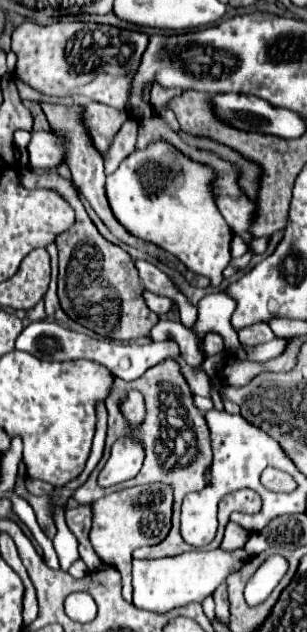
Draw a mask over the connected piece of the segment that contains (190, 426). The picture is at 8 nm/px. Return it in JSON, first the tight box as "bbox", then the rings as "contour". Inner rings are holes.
{"bbox":[73,361,211,559],"contour":[[[163,361],[157,367],[149,369],[141,379],[135,379],[135,381],[119,379],[117,389],[119,391],[111,393],[111,399],[107,399],[107,403],[105,403],[108,413],[108,430],[106,446],[101,461],[99,461],[99,467],[91,473],[87,483],[75,491],[73,497],[79,501],[79,505],[89,505],[103,495],[109,495],[113,491],[121,491],[121,489],[133,487],[133,485],[147,485],[147,483],[171,485],[173,487],[173,527],[171,527],[167,539],[159,545],[138,548],[133,553],[133,559],[163,559],[163,557],[175,557],[175,555],[181,555],[185,551],[191,551],[191,547],[181,539],[180,535],[181,501],[189,491],[201,491],[205,487],[205,469],[211,463],[211,441],[209,441],[207,423],[205,423],[203,415],[195,409],[191,391],[189,391],[189,387],[179,371],[179,365],[175,361]],[[131,385],[135,385],[137,391],[141,391],[141,395],[145,399],[145,421],[136,427],[127,424],[121,409],[119,409],[119,403],[123,397],[127,397],[127,391],[131,391],[129,389]],[[123,436],[138,438],[142,442],[145,451],[143,467],[141,467],[139,475],[133,477],[131,481],[103,489],[97,483],[97,475],[101,473],[103,465],[106,464],[114,442]]]}

